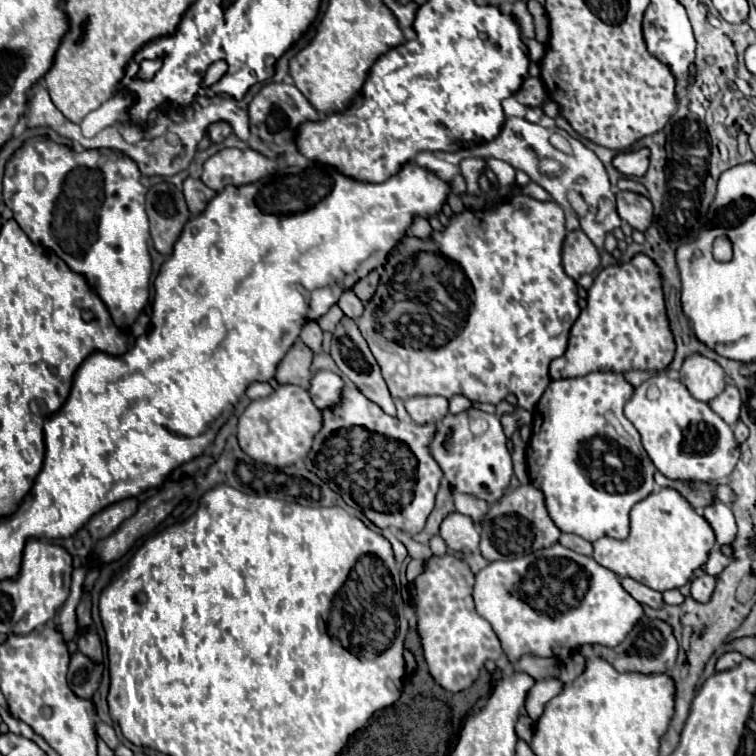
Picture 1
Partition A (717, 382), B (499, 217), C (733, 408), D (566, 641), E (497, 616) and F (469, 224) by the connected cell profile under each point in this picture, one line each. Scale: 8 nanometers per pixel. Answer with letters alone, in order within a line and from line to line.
A
B F
C
D E

